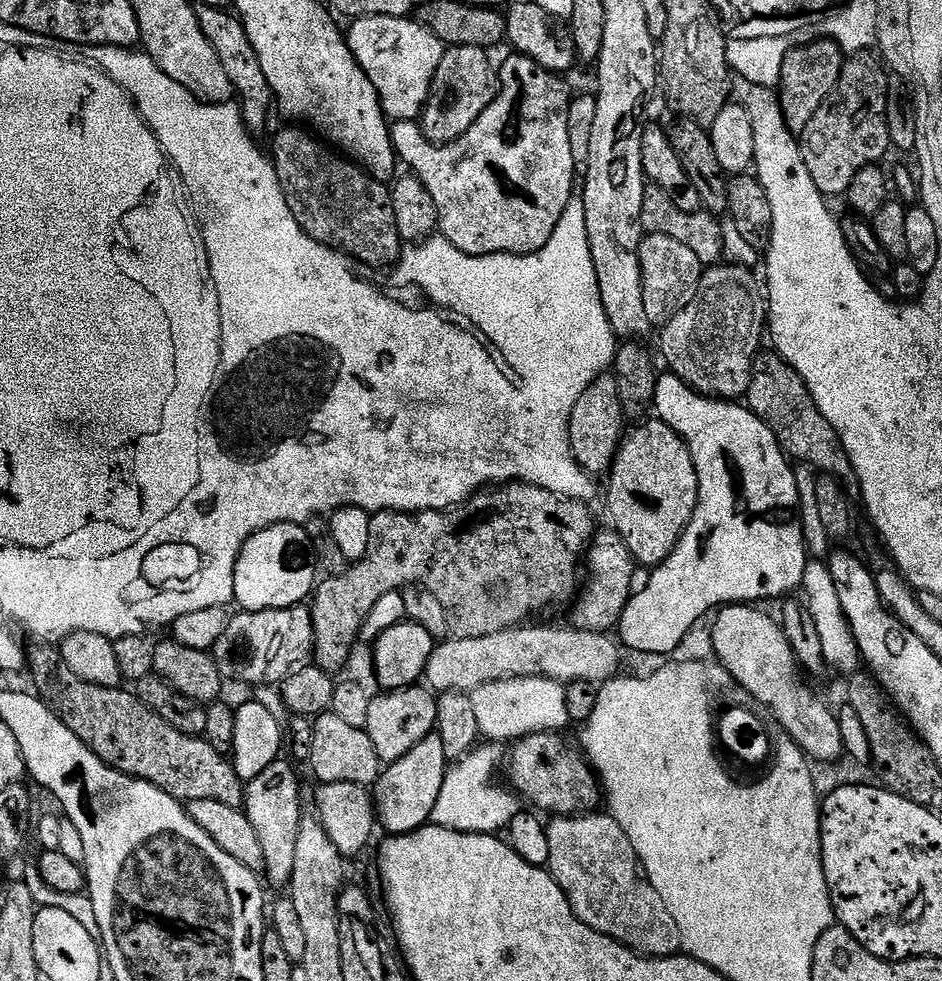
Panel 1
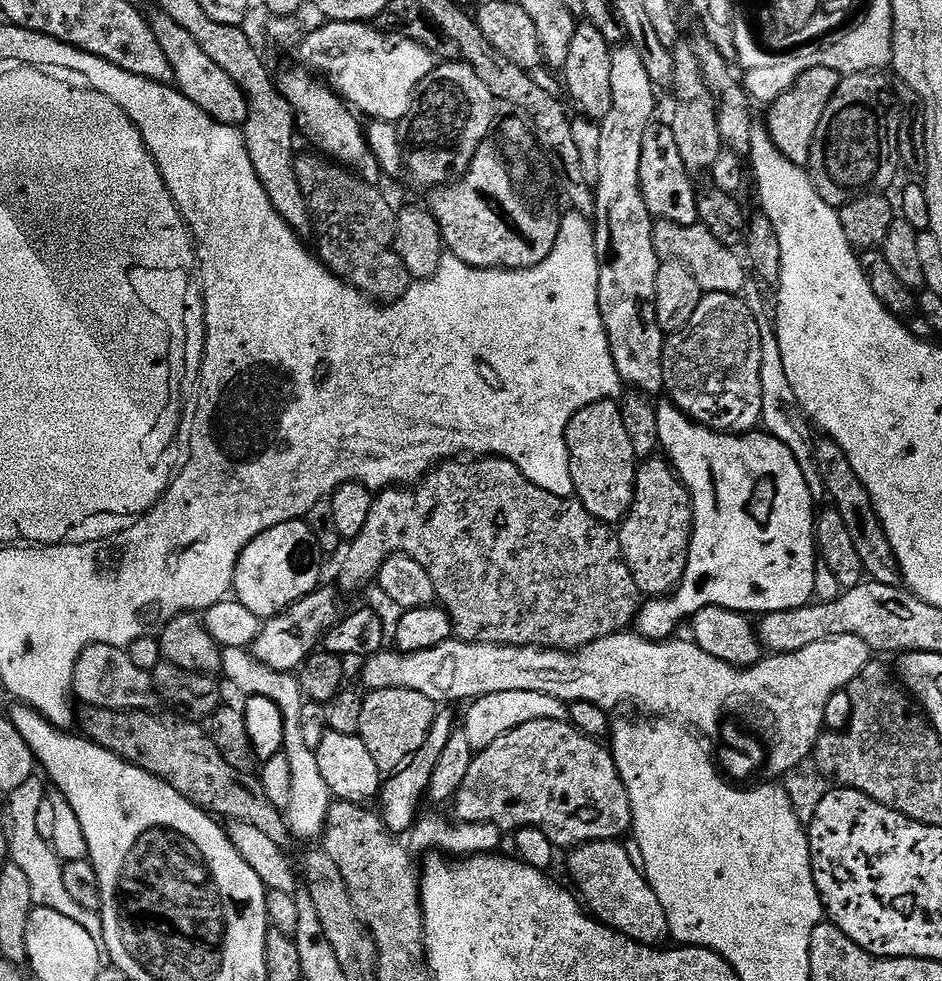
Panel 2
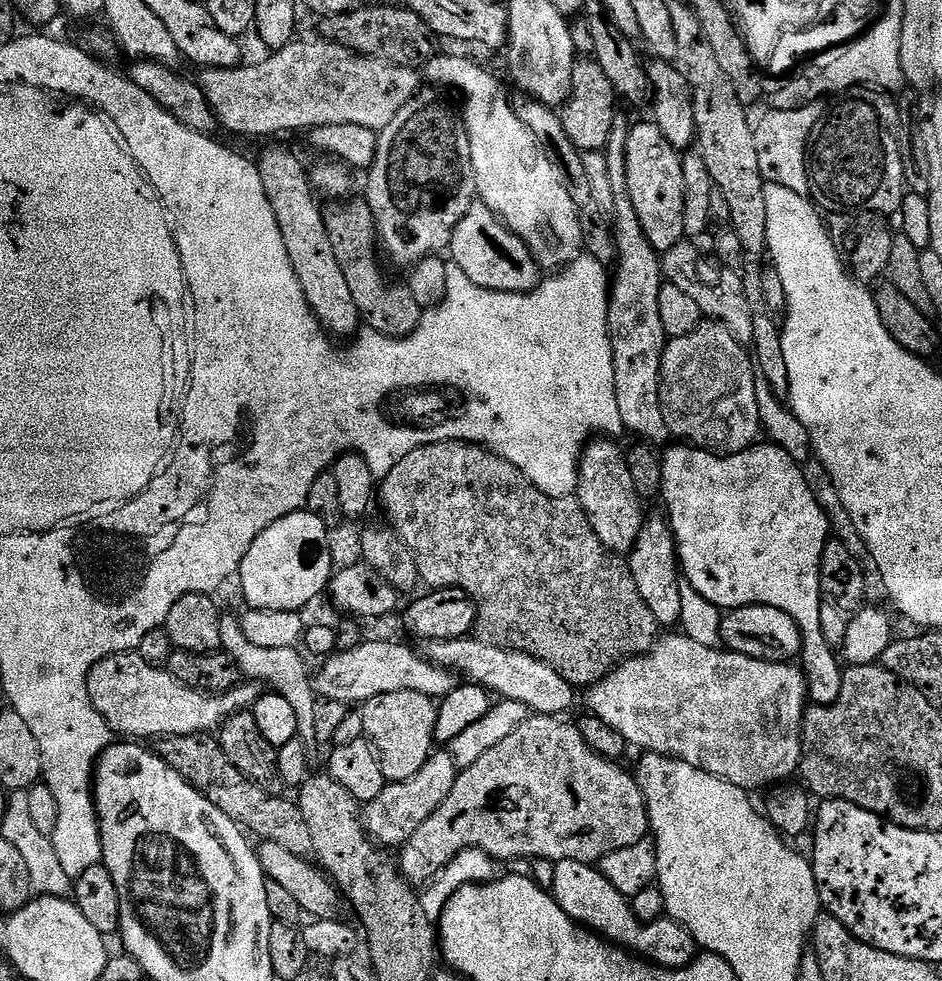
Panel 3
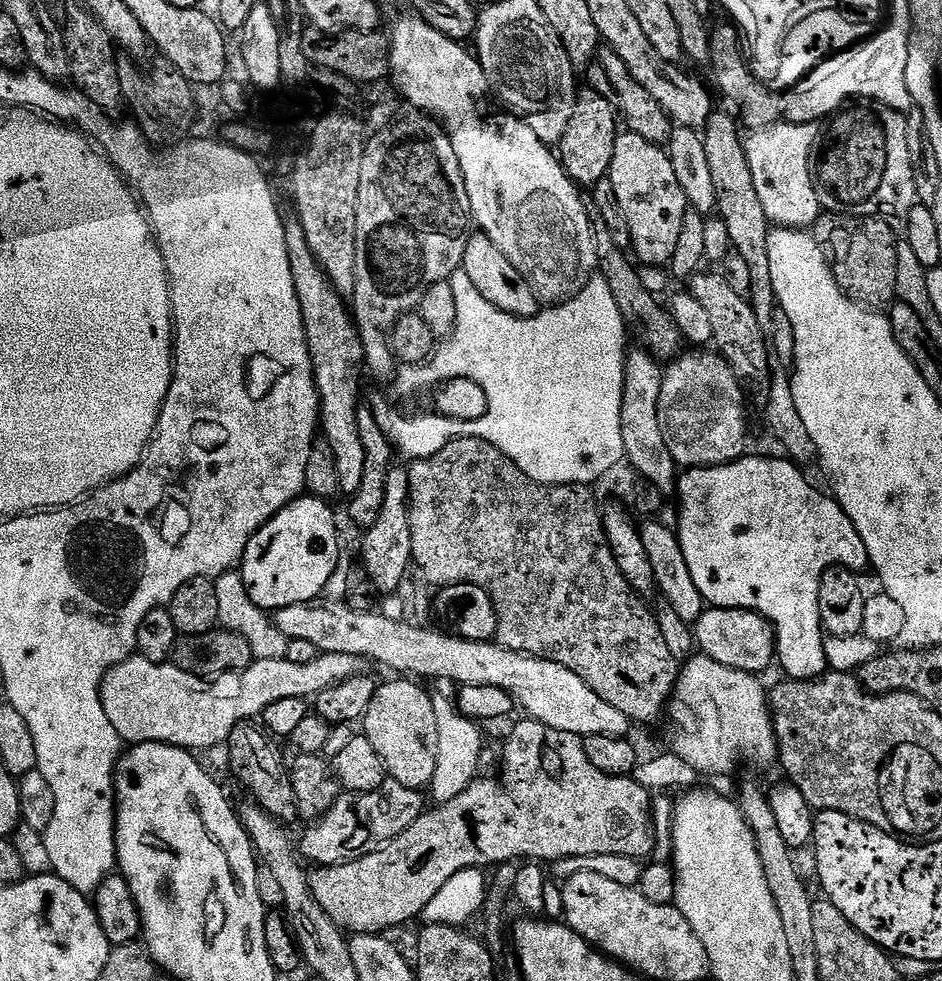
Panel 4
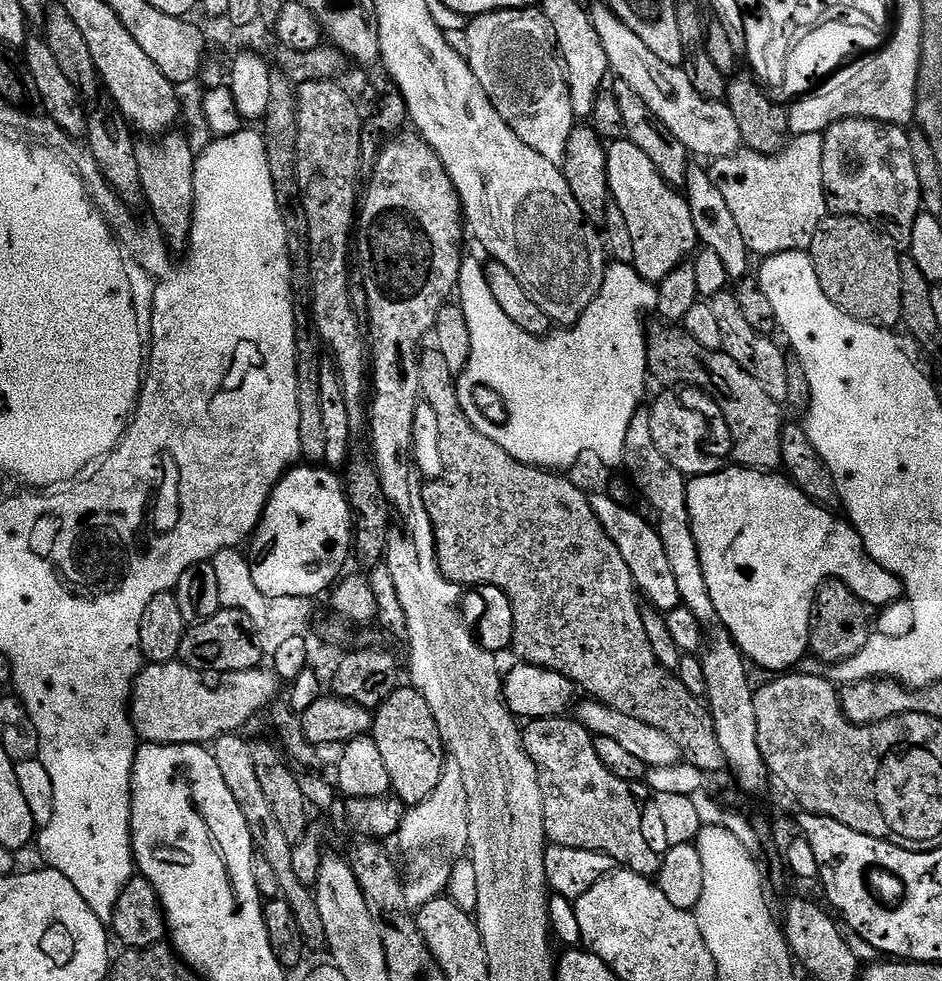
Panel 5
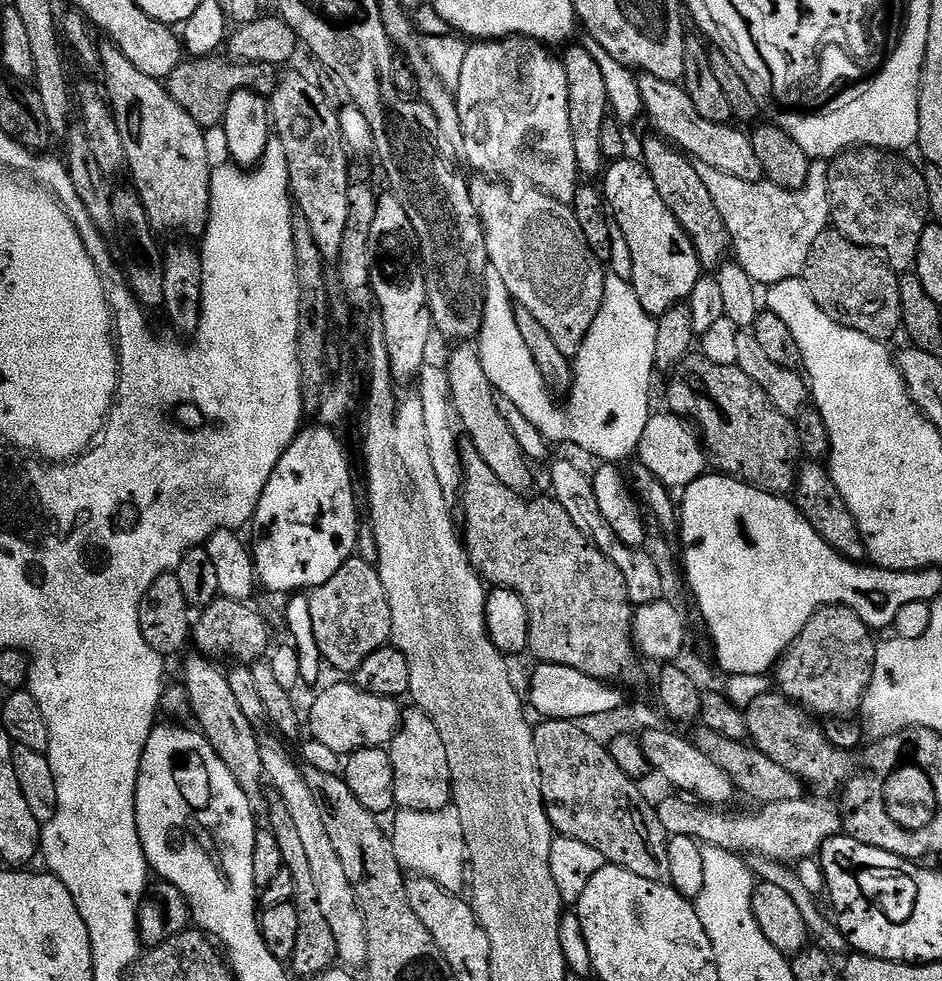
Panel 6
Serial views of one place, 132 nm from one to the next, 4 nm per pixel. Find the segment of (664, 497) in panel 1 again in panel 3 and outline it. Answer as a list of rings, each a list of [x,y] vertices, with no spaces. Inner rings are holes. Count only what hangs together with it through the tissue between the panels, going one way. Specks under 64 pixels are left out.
[[[645,519],[638,534],[638,542],[634,542],[626,559],[630,574],[634,574],[634,586],[638,586],[642,602],[650,606],[650,614],[654,614],[657,625],[664,630],[675,629],[682,618],[682,569],[676,551],[676,536],[672,533],[672,526],[667,519]]]

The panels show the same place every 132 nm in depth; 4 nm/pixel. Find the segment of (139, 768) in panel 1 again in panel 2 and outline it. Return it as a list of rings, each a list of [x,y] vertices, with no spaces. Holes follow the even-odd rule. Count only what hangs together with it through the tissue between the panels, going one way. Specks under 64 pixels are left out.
[[[84,706],[78,712],[78,728],[80,724],[79,731],[87,739],[118,754],[118,758],[146,770],[146,774],[165,780],[170,786],[174,786],[174,790],[178,790],[178,794],[182,794],[182,798],[186,798],[204,812],[216,818],[225,816],[225,821],[228,822],[237,820],[246,822],[249,826],[255,826],[258,830],[263,830],[265,834],[270,834],[270,838],[272,841],[278,842],[278,846],[287,849],[290,844],[290,833],[285,813],[276,808],[274,802],[270,802],[270,797],[266,794],[259,775],[234,770],[234,766],[230,766],[230,762],[226,762],[226,758],[222,758],[222,754],[218,754],[218,746],[214,746],[211,735],[205,729],[203,732],[200,729],[203,727],[199,723],[182,720],[175,714],[155,716],[156,714],[152,710],[131,712],[130,710],[106,710],[105,708]]]

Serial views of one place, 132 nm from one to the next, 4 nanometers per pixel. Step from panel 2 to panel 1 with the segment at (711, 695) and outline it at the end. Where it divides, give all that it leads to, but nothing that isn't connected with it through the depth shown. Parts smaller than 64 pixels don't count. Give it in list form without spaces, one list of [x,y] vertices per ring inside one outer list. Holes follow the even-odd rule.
[[[571,626],[532,627],[508,628],[505,632],[498,634],[486,634],[486,638],[466,638],[465,640],[449,638],[437,643],[428,663],[427,687],[437,693],[471,694],[484,683],[514,679],[519,676],[561,682],[581,680],[599,685],[601,682],[613,679],[621,671],[619,670],[621,649],[611,635],[578,630]]]

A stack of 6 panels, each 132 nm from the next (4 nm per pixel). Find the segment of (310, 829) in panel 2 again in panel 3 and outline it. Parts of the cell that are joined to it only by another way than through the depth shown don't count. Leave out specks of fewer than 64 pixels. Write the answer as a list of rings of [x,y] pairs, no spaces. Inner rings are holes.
[[[224,614],[221,615],[220,621],[222,622],[222,642],[220,647],[226,655],[234,658],[234,662],[238,662],[241,677],[261,686],[269,684],[267,687],[273,693],[290,702],[291,709],[295,711],[295,717],[297,718],[297,737],[309,746],[315,745],[314,706],[318,697],[313,677],[310,675],[310,668],[308,672],[307,662],[309,663],[309,661],[306,659],[305,653],[299,647],[269,650],[254,646],[253,643],[246,639],[246,635],[242,634],[239,615],[228,616],[228,614]]]

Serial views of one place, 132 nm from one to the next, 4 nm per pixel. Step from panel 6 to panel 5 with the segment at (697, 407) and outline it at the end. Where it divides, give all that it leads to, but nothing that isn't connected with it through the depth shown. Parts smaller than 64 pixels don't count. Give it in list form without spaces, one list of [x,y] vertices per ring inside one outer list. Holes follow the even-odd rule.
[[[664,322],[649,323],[646,328],[648,341],[646,342],[646,362],[648,363],[648,374],[653,381],[664,384],[660,386],[672,386],[668,384],[689,384],[692,388],[697,388],[700,392],[705,392],[714,403],[720,407],[720,412],[724,415],[724,420],[728,423],[728,428],[732,431],[732,456],[737,465],[742,468],[754,468],[761,472],[771,472],[781,467],[782,458],[782,430],[786,423],[786,417],[780,413],[781,405],[734,358],[730,358],[728,353],[721,350],[706,350],[706,346],[698,346],[694,338],[690,338],[688,333],[676,326],[669,326]]]

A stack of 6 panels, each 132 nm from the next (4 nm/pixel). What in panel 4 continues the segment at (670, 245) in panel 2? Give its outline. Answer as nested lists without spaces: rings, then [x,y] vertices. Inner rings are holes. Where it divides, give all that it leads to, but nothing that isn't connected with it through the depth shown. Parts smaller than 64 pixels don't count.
[[[697,274],[691,277],[690,291],[698,303],[704,307],[710,322],[714,326],[714,344],[721,356],[735,370],[737,376],[748,380],[767,381],[770,376],[770,346],[766,341],[766,332],[762,322],[754,314],[751,303],[740,296],[726,282],[723,275],[704,276]]]

